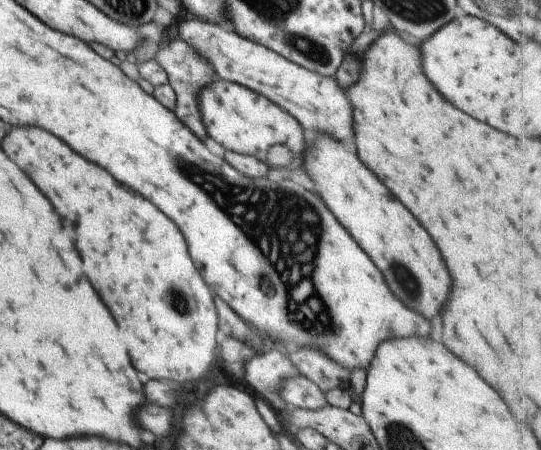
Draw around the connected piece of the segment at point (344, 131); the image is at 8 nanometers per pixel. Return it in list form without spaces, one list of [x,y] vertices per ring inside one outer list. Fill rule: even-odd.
[[[199,18],[182,20],[179,37],[211,63],[217,77],[264,95],[293,115],[306,132],[325,133],[333,139],[353,137],[353,107],[345,89],[337,85],[335,78],[307,71],[275,51]]]

